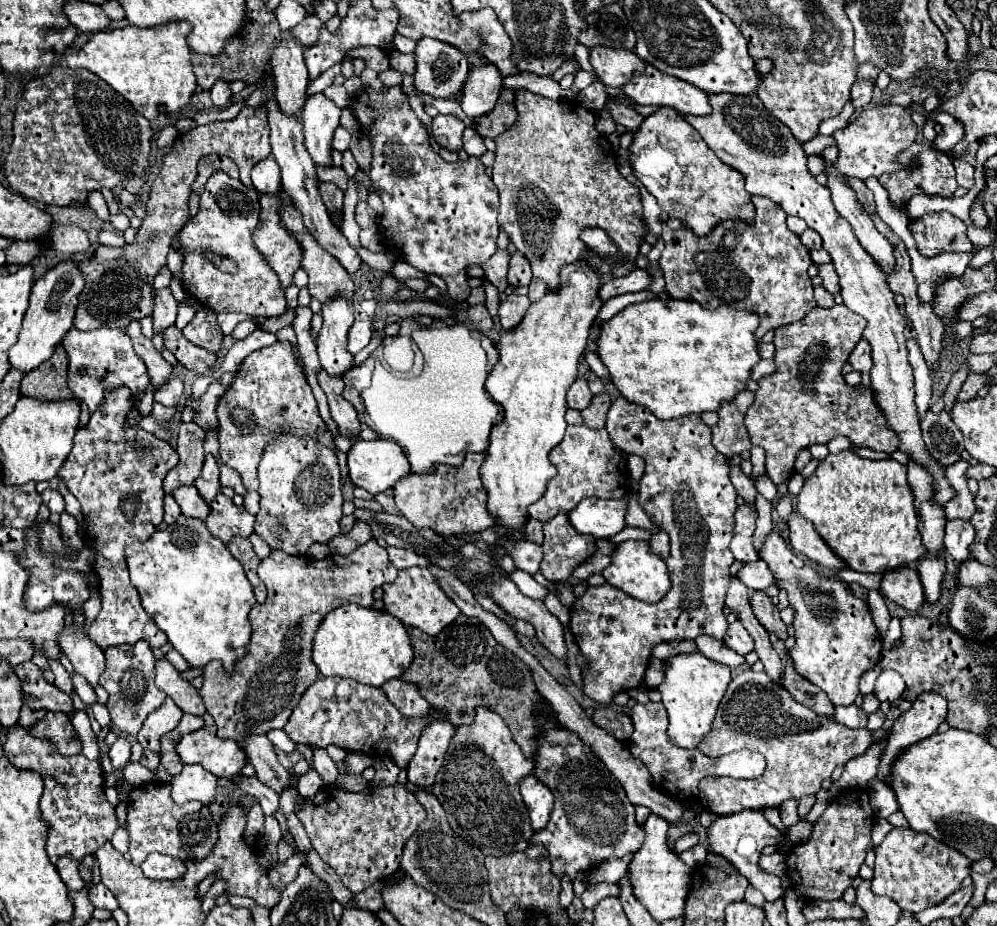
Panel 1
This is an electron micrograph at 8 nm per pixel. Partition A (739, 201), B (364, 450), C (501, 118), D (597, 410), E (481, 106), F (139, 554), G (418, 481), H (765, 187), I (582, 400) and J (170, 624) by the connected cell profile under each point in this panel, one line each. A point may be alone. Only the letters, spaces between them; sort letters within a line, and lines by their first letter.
A
B
C
D
E
F J
G
H
I

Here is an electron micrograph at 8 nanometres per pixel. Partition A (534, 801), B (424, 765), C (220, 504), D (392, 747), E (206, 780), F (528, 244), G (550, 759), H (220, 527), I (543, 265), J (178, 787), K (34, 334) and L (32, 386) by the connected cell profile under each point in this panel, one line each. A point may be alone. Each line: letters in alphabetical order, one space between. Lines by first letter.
A
B
C H
D
E J
F I
G
K
L

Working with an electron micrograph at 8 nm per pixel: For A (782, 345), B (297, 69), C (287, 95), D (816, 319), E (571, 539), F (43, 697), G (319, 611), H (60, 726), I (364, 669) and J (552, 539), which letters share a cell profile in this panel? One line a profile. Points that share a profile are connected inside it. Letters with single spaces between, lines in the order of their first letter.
A D
B C
E J
F
G
H
I

